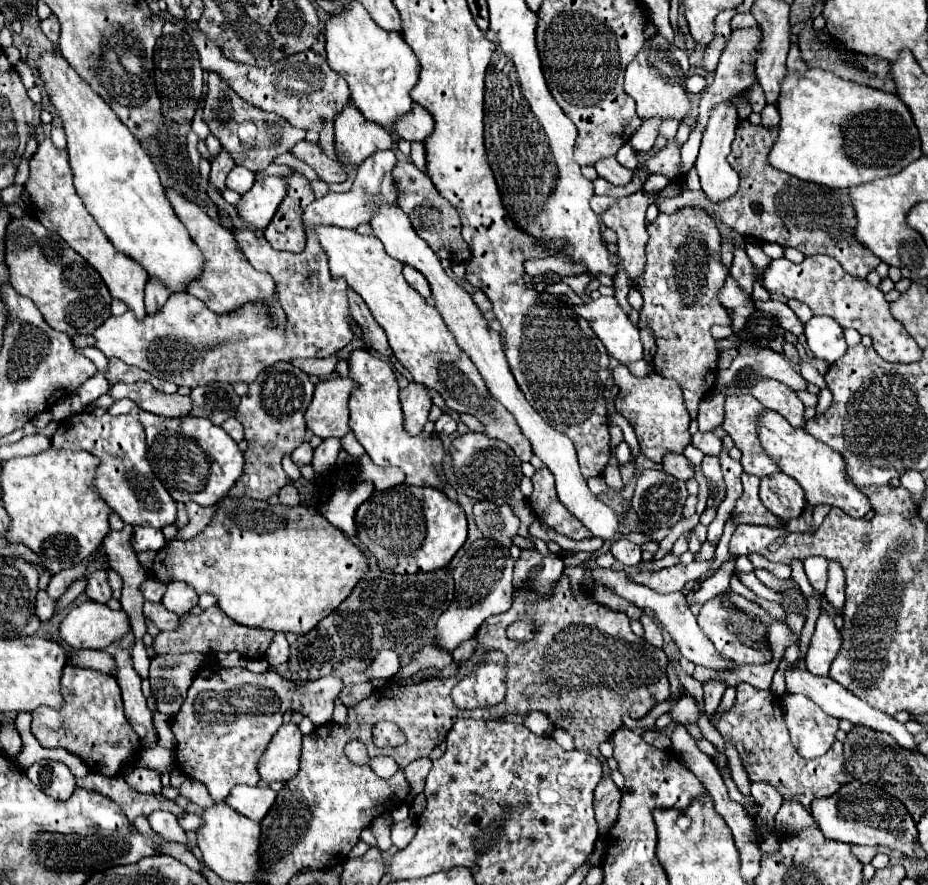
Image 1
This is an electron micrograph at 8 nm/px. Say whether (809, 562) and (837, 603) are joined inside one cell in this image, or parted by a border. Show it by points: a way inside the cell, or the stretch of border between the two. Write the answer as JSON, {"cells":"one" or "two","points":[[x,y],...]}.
{"cells":"two","points":[[824,596],[828,582],[829,561]]}

